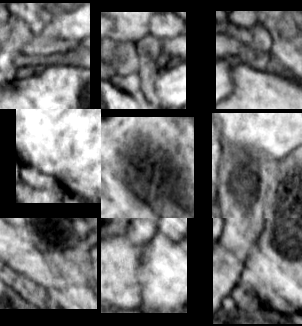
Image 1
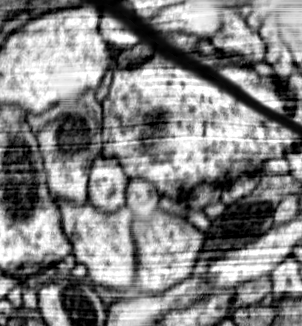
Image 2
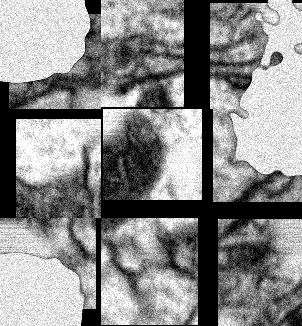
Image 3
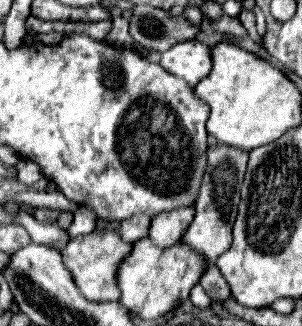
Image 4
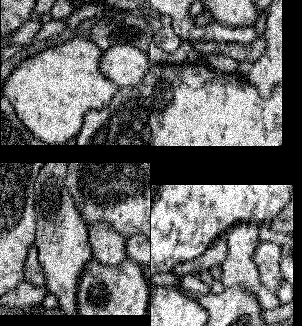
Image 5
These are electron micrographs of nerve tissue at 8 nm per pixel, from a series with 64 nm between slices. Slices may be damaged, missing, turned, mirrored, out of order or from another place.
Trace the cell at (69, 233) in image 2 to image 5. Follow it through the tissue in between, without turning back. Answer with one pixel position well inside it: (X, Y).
(111, 301)

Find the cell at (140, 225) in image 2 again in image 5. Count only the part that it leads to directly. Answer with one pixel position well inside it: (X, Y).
(172, 323)

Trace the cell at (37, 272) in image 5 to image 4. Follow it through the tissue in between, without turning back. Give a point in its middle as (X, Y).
(214, 285)

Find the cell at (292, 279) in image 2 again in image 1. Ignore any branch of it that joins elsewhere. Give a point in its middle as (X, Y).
(2, 272)

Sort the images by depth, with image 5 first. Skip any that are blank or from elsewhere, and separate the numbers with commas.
5, 4, 3, 1, 2

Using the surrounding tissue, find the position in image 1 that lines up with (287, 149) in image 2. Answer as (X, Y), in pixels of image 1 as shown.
(36, 162)

